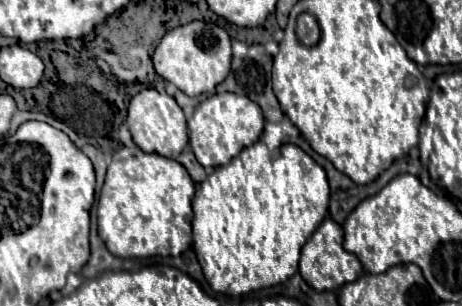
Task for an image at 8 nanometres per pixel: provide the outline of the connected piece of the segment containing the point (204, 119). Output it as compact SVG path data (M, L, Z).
M233 92L213 94L205 98L189 120L189 144L201 166L221 166L235 158L243 148L255 144L263 132L263 112L247 96Z

